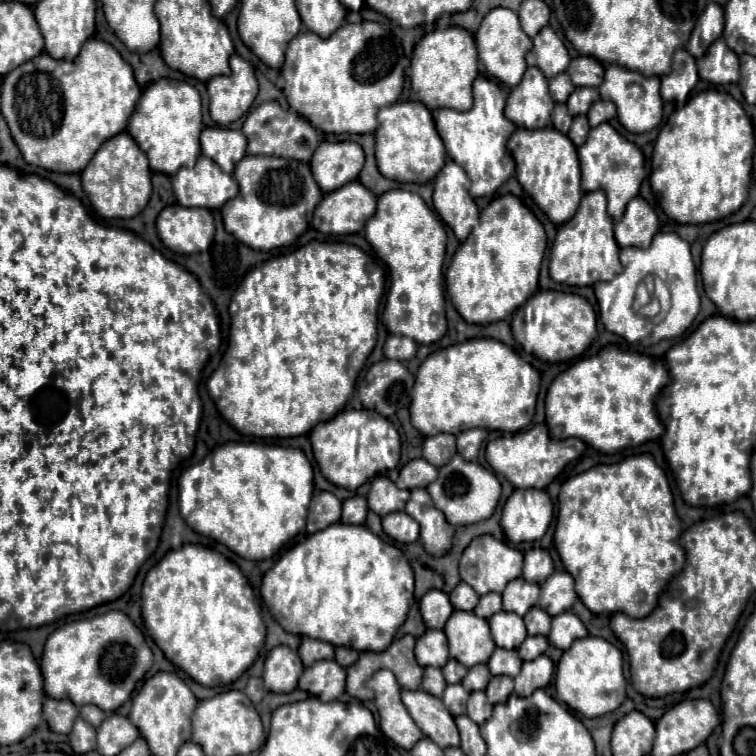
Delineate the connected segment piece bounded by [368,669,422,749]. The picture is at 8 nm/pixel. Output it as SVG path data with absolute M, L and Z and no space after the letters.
M376 671L376 675L372 675L372 679L368 681L368 687L372 687L376 693L374 703L380 713L382 733L398 747L412 749L422 739L422 731L406 711L400 699L400 685L396 683L392 671Z

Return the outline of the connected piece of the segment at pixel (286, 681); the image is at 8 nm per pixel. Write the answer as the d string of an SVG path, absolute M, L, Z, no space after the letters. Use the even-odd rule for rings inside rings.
M286 645L274 647L264 661L264 687L274 693L288 693L296 687L304 665L296 651Z

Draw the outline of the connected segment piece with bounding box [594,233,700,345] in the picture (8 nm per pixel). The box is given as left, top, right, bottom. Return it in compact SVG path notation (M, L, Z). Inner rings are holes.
M656 233L652 239L652 245L648 249L636 249L636 247L624 247L620 249L620 261L624 271L616 275L610 283L600 281L594 285L594 293L600 309L600 319L604 327L620 337L624 337L628 343L642 343L642 345L654 345L662 339L678 337L682 335L694 321L694 317L700 311L700 295L696 289L696 267L692 263L690 245L680 239L676 233ZM654 277L662 279L672 295L672 309L668 315L656 323L650 317L640 317L634 311L634 293L640 283L650 283Z

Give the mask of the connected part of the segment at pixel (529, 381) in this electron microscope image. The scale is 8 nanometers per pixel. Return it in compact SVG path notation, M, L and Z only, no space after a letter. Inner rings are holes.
M468 339L426 357L416 373L410 415L422 435L448 431L458 435L472 427L516 433L532 423L540 389L540 372L498 339Z

